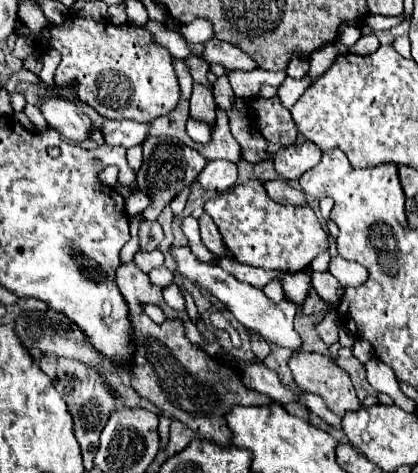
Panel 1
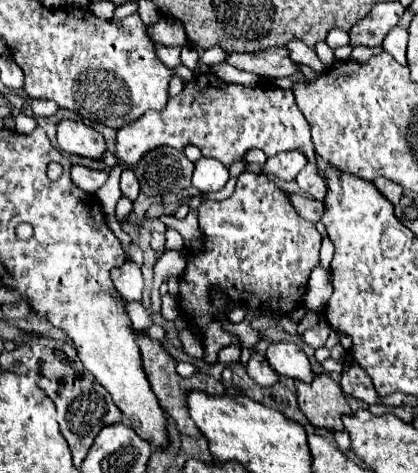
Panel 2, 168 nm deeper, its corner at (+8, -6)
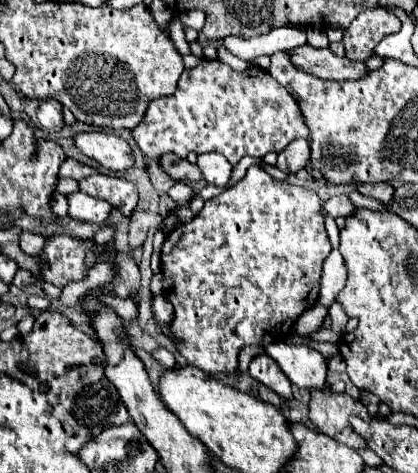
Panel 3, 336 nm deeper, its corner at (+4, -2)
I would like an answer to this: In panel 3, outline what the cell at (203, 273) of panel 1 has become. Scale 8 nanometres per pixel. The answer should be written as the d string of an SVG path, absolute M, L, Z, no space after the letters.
M268 345L266 353L294 385L304 389L326 385L326 359L310 345Z

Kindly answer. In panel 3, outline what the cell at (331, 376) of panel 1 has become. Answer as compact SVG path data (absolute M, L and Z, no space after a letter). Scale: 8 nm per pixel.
M330 387L312 389L308 409L310 409L310 421L328 437L352 449L366 447L364 439L352 431L348 417L358 415L362 419L368 419L370 415L366 405L352 399L348 393L334 393L330 391Z

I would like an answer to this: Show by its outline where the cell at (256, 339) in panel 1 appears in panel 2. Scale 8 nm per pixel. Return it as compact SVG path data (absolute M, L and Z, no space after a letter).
M254 353L254 355L250 357L250 361L248 361L248 365L246 365L246 371L248 371L248 375L250 375L258 385L262 385L262 387L272 387L272 385L278 383L276 371L274 371L274 369L270 367L270 363L268 363L262 355L258 355L258 353Z

